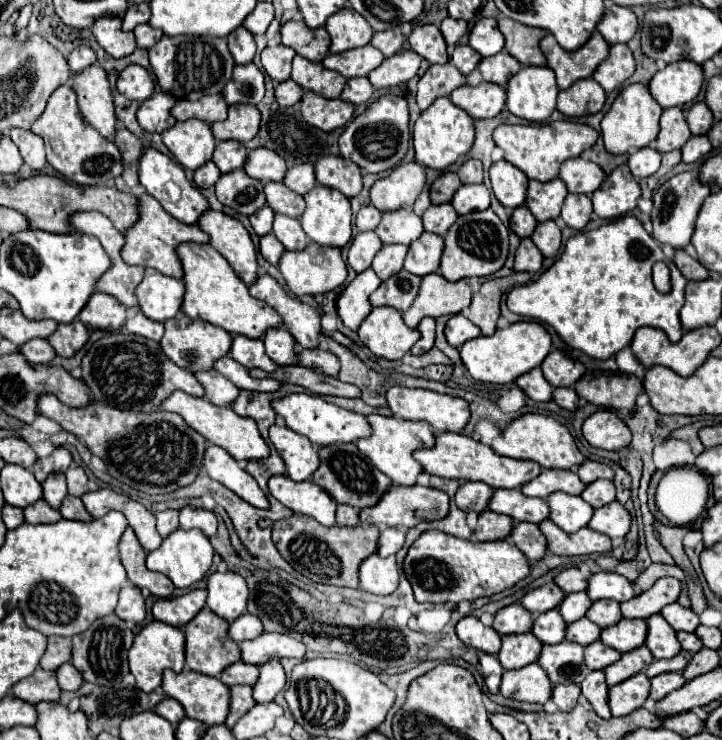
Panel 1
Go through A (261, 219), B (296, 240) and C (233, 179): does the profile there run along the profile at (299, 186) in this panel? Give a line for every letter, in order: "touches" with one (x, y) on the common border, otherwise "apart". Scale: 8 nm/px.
A: apart
B: apart
C: apart

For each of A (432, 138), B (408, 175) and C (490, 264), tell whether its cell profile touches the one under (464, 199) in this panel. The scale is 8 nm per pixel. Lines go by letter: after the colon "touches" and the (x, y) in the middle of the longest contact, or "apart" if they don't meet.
A: apart
B: apart
C: touches (474, 211)

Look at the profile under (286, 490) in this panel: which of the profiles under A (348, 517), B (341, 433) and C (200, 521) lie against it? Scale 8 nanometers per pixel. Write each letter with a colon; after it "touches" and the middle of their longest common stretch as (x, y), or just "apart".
A: touches (334, 514)
B: apart
C: apart

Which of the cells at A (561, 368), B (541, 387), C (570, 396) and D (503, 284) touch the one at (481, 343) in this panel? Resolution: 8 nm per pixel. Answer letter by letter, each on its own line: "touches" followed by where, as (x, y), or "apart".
A: touches (545, 356)
B: touches (526, 373)
C: apart
D: touches (488, 335)

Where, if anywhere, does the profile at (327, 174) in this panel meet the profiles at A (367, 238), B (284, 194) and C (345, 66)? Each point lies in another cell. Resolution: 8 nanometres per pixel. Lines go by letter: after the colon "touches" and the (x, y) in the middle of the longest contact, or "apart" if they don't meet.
A: apart
B: apart
C: apart

